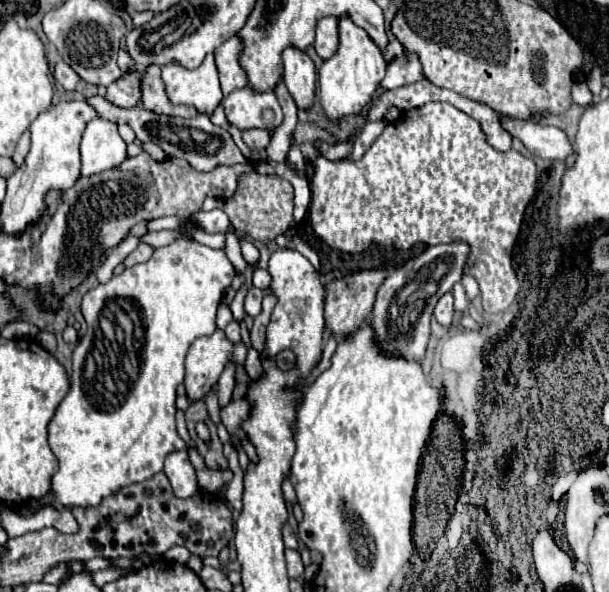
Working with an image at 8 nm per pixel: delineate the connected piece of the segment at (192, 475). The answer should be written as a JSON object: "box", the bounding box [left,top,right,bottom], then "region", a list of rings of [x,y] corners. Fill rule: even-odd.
{"box":[165,450,199,498],"region":[[[187,450],[181,452],[171,452],[165,460],[165,474],[171,482],[173,494],[177,498],[191,498],[195,492],[199,492],[199,484],[197,484],[197,472],[193,468],[193,464],[189,462]]]}

